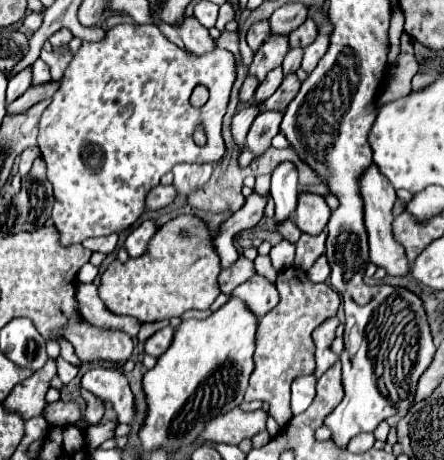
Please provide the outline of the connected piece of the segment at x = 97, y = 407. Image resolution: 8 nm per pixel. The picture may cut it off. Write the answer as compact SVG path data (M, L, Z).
M81 388L81 396L87 402L85 421L89 425L97 425L99 419L103 417L103 403L99 403L99 399L95 395L83 388Z

